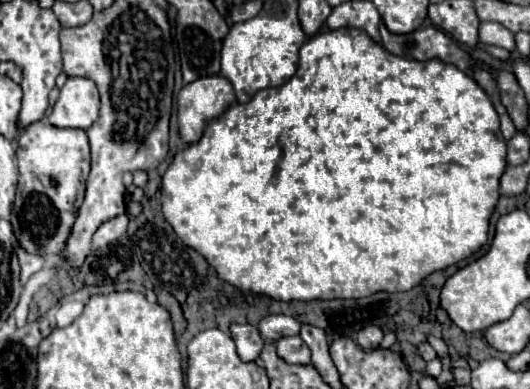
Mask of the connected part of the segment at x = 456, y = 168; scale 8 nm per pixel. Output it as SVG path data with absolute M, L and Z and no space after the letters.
M342 27L342 29L336 29L336 31L324 31L324 33L318 33L314 37L310 37L302 49L300 49L300 63L298 63L298 71L296 75L280 85L280 87L274 87L274 93L270 93L270 87L268 89L262 89L258 91L248 103L234 103L232 107L228 107L220 117L216 117L214 121L208 123L208 127L204 129L202 133L202 139L188 145L186 149L178 151L172 159L172 163L168 165L166 173L162 175L162 187L160 187L160 193L162 193L162 215L164 219L170 223L170 227L174 229L174 233L182 239L184 245L192 247L194 251L198 251L218 273L218 277L242 291L252 291L252 293L262 293L266 297L272 297L276 301L312 301L317 299L358 299L358 297L368 297L370 293L376 293L376 291L388 291L388 293L394 293L394 291L408 291L412 289L414 285L418 285L426 275L438 271L438 269L444 269L448 265L454 265L466 257L470 257L472 253L476 253L488 239L488 221L490 221L490 213L494 209L494 205L498 203L498 181L500 181L500 175L504 173L506 169L506 161L504 161L504 155L506 155L506 143L502 139L502 133L500 133L500 119L498 119L498 113L492 105L492 101L488 99L488 95L484 93L484 89L472 79L468 77L466 73L462 73L456 65L446 65L442 61L410 61L410 59L404 59L404 57L394 57L392 53L386 53L384 47L376 45L362 29L354 29L354 27Z

